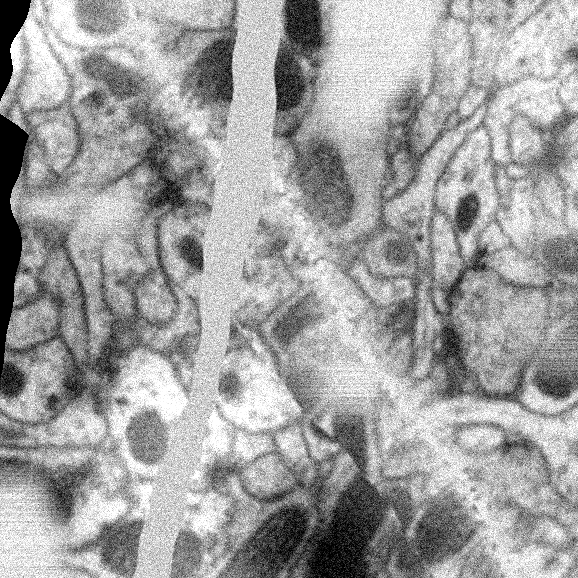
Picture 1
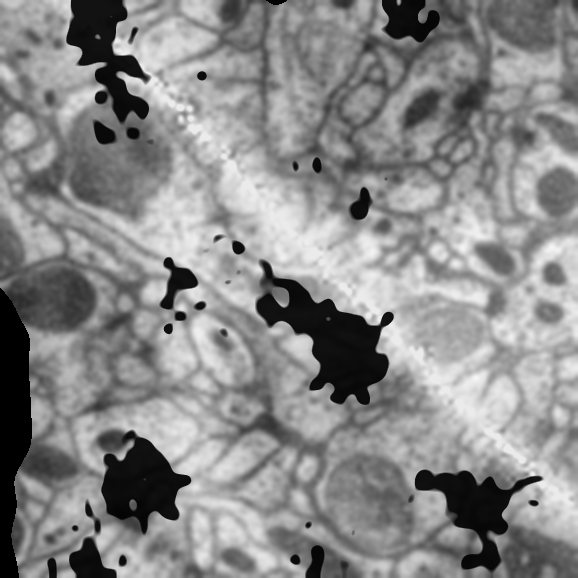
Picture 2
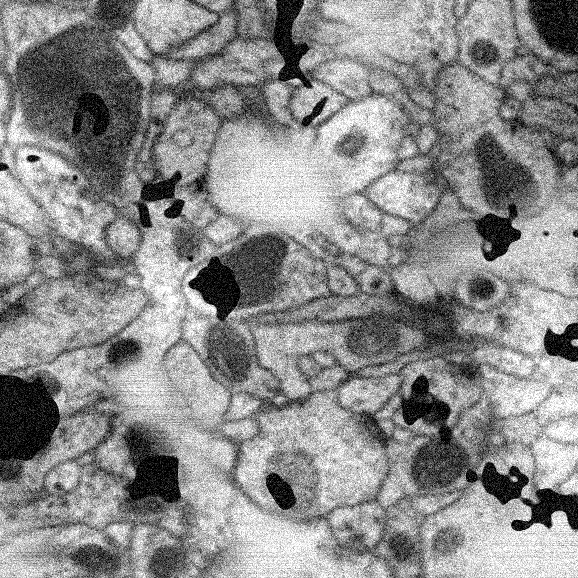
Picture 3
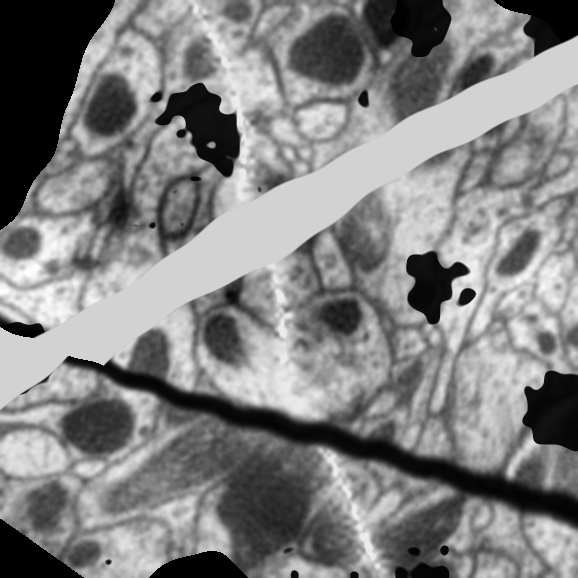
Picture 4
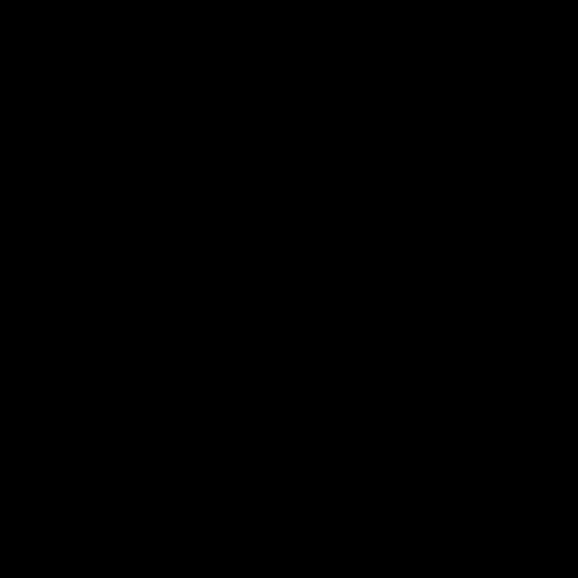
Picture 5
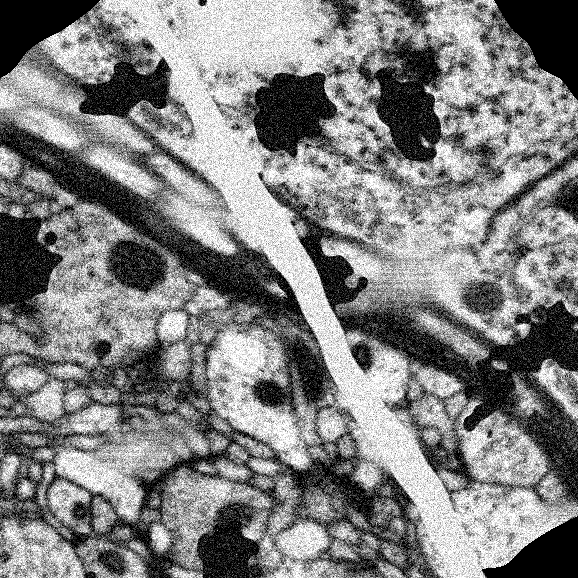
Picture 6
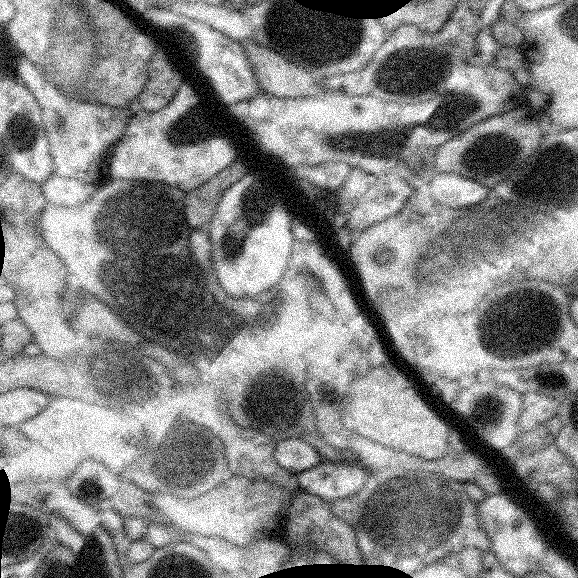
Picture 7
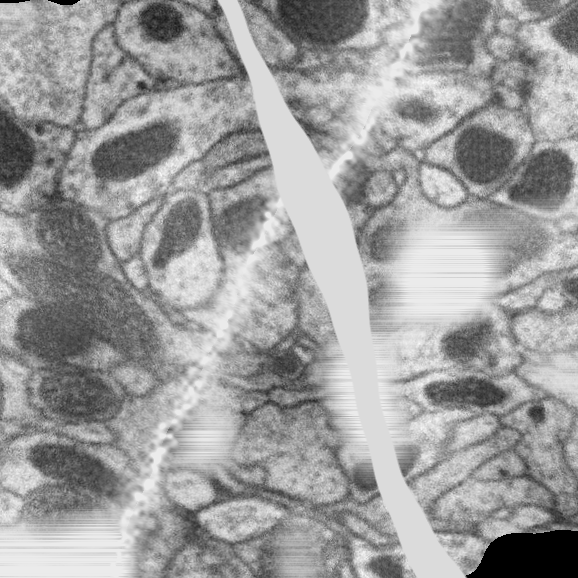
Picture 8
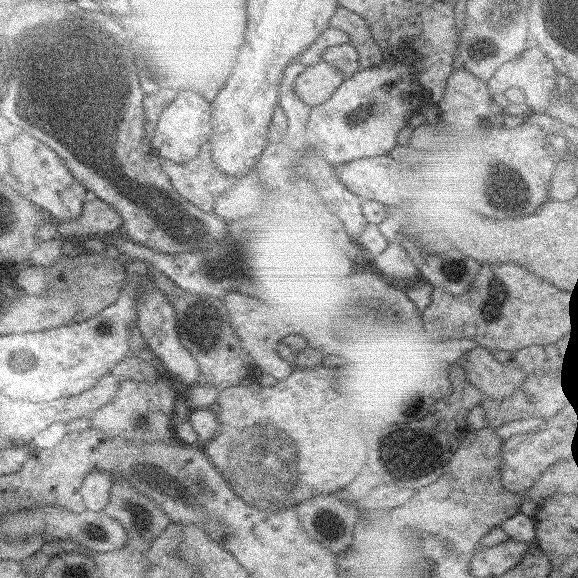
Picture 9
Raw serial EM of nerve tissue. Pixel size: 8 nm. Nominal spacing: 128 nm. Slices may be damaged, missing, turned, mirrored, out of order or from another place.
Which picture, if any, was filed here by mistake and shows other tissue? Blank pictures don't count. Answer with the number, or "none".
6

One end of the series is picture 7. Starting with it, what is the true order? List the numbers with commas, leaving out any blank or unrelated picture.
7, 8, 4, 1, 3, 9, 2

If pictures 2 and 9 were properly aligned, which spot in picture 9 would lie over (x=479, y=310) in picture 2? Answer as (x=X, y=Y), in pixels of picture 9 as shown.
(x=414, y=301)

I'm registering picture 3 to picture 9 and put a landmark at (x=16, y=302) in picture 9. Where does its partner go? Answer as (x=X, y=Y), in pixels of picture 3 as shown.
(x=34, y=333)

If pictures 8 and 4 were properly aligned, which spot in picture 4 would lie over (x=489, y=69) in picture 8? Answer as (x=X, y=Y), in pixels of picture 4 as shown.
(x=258, y=12)

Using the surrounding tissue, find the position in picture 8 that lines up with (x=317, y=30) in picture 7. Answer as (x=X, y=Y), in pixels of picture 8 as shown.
(x=320, y=14)

